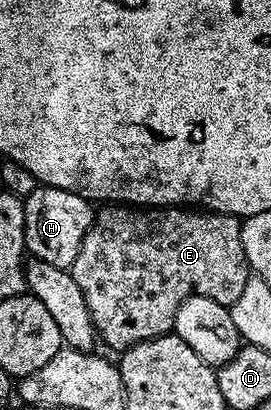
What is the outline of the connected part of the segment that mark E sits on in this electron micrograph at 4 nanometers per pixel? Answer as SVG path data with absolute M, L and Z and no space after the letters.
M103 206L96 211L95 221L89 226L85 238L81 242L81 250L77 250L77 258L71 263L70 274L84 294L85 304L88 306L96 337L103 340L111 348L116 348L116 353L122 354L127 349L137 346L146 340L152 340L158 336L166 336L174 329L177 310L190 296L204 296L213 298L213 302L224 306L230 306L241 298L245 291L245 282L253 274L247 267L245 250L241 246L241 230L243 229L240 217L226 216L224 212L208 212L206 210L188 210L183 206L168 206L165 208L152 208L150 206Z

